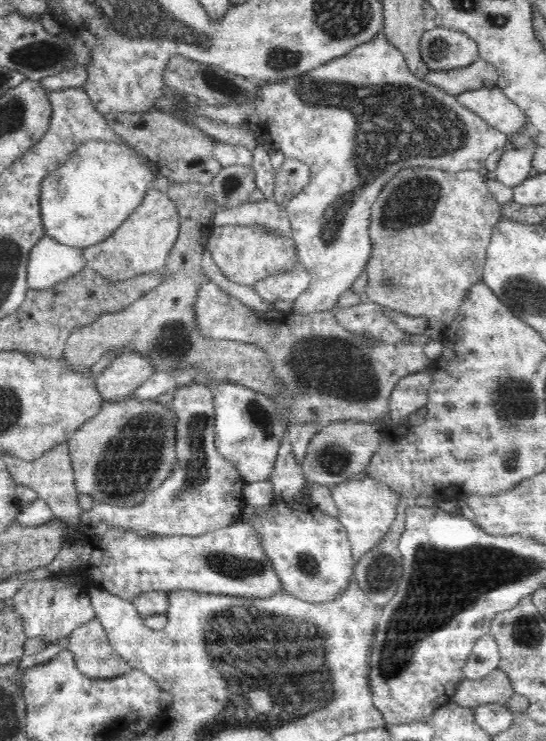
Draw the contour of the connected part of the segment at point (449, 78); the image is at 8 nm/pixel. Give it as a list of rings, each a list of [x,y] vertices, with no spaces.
[[[479,58],[470,66],[448,71],[430,71],[423,80],[452,95],[467,90],[497,86],[499,72],[485,60]]]

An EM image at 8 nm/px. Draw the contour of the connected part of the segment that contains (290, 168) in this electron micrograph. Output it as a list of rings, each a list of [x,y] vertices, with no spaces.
[[[285,158],[274,181],[274,202],[280,207],[286,207],[296,194],[300,194],[312,177],[310,168],[294,158]]]

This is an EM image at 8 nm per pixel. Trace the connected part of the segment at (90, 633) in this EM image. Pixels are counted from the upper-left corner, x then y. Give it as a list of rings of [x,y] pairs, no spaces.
[[[96,618],[76,628],[64,646],[74,655],[78,670],[90,679],[112,679],[130,672],[130,665],[114,651]]]

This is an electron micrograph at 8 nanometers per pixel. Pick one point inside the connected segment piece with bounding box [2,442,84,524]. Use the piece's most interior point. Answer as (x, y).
(51, 476)

